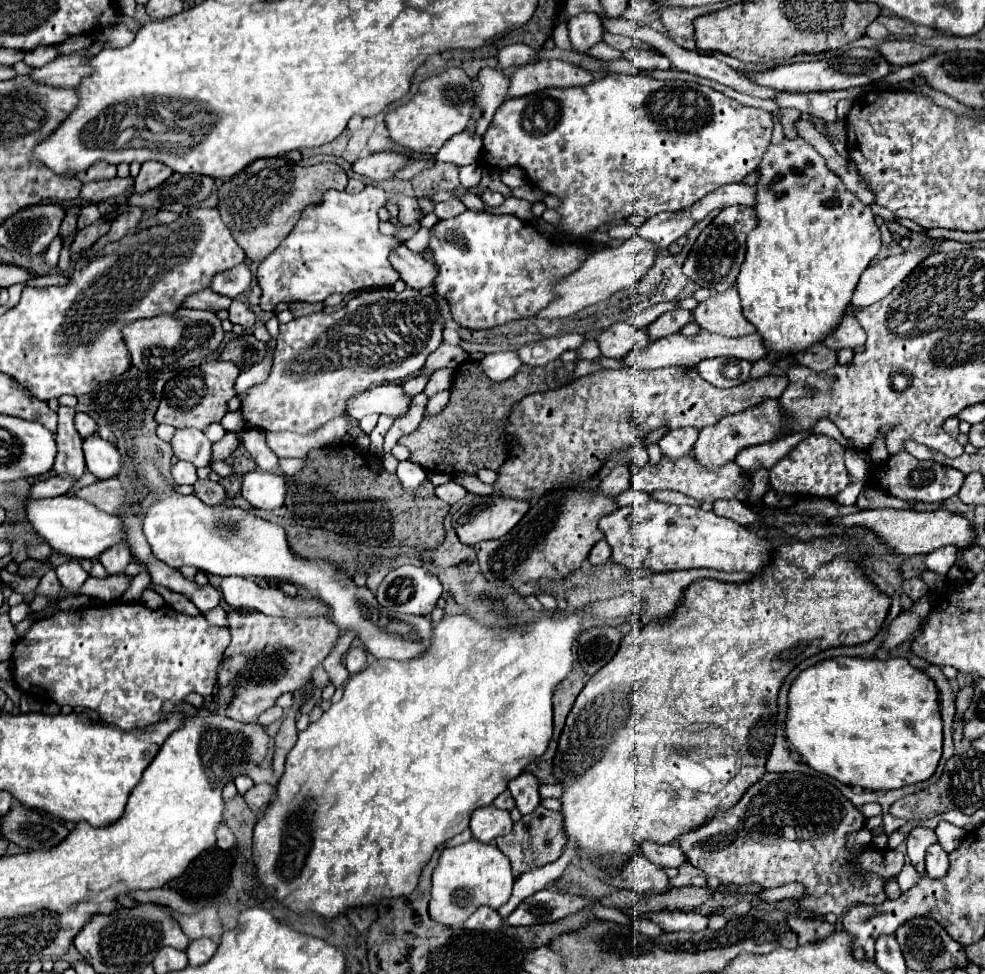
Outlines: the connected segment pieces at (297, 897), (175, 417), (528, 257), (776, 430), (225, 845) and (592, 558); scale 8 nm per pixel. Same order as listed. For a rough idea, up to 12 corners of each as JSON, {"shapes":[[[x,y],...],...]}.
{"shapes":[[[459,614],[299,732],[257,876],[333,918],[417,888],[553,734],[571,646]],[[213,360],[165,384],[157,424],[221,422],[239,368]],[[511,214],[439,220],[437,294],[461,326],[535,316],[589,254]],[[779,398],[731,414],[699,432],[695,454],[719,468],[739,450],[785,436]],[[225,824],[217,828],[217,846],[231,850],[235,834]],[[605,540],[593,546],[589,564],[599,566],[611,558]]]}

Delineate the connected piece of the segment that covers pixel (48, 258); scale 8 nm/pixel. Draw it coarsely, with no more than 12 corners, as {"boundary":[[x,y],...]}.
{"boundary":[[57,236],[45,254],[45,264],[49,268],[57,266],[61,252],[61,238]]}

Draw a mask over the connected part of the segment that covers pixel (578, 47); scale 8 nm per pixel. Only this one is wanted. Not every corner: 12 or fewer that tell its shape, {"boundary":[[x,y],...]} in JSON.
{"boundary":[[593,12],[567,22],[575,52],[603,40],[603,22]]}

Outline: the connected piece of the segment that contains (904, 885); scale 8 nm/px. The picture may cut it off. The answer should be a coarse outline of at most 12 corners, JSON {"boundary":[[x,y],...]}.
{"boundary":[[905,864],[897,876],[899,888],[907,892],[919,880],[911,864]]}

